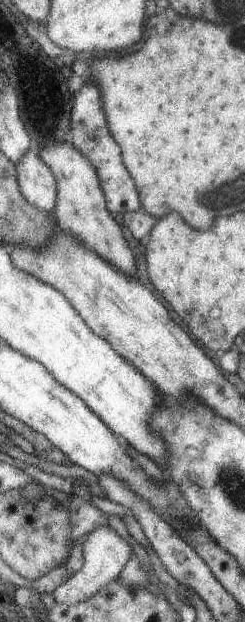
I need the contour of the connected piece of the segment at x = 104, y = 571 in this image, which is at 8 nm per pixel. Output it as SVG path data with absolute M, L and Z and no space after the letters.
M105 525L91 530L82 544L82 568L50 592L53 601L58 604L75 605L86 600L102 585L117 576L127 559L131 557L131 553L129 543L121 538L113 528Z

